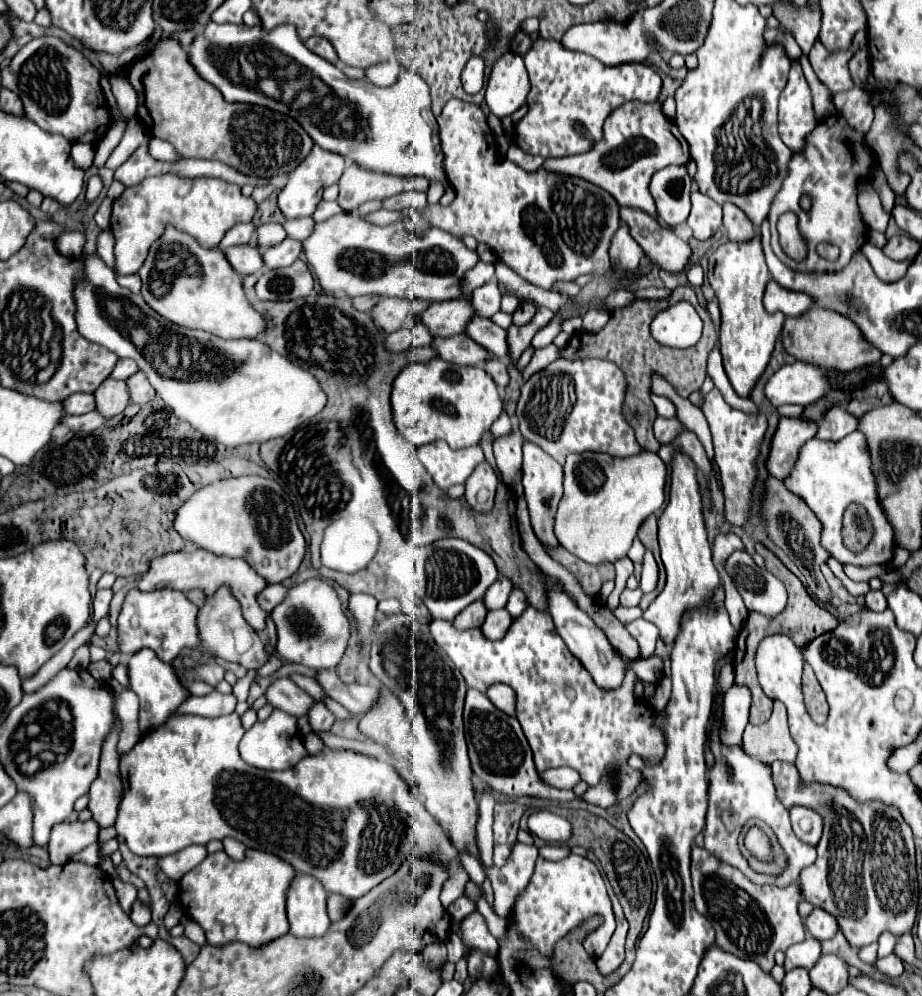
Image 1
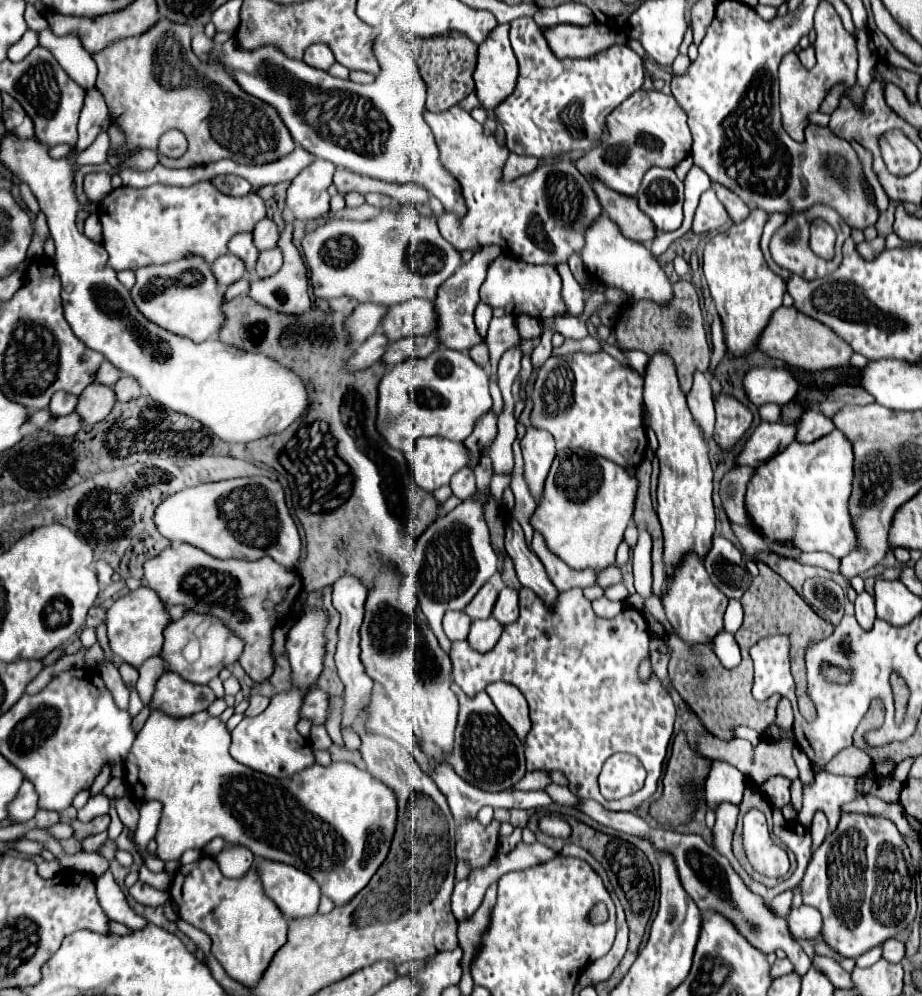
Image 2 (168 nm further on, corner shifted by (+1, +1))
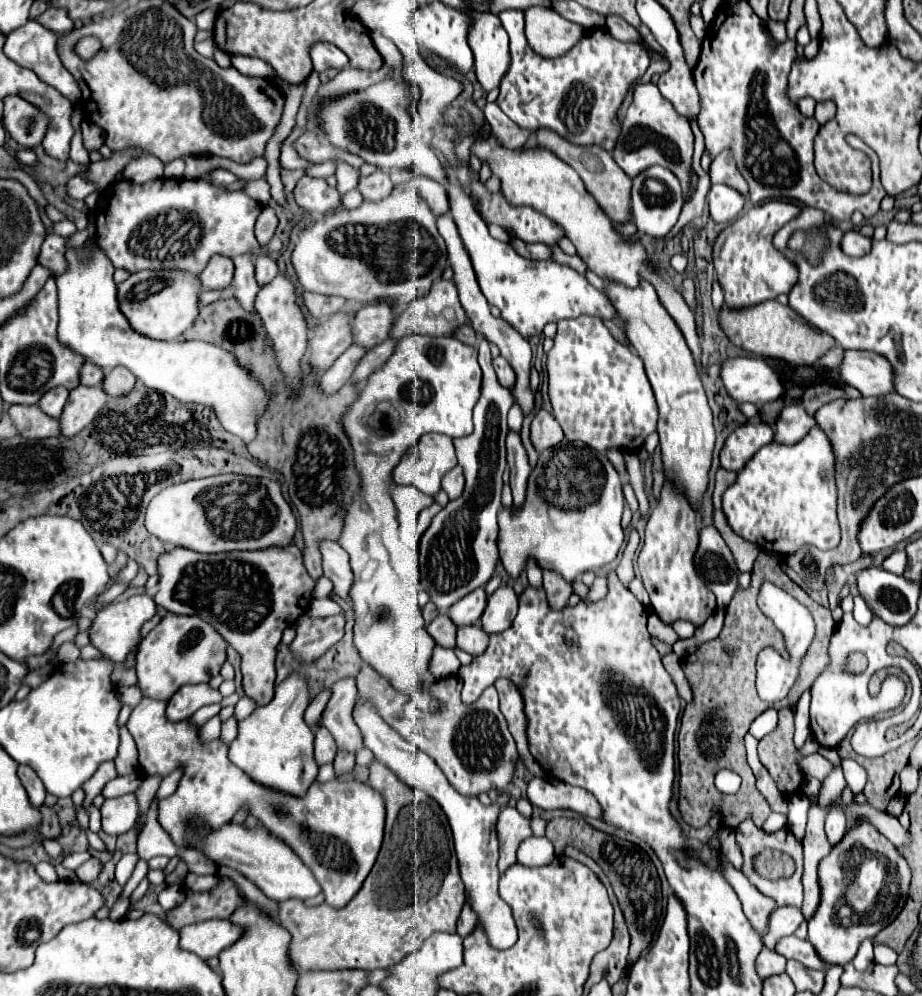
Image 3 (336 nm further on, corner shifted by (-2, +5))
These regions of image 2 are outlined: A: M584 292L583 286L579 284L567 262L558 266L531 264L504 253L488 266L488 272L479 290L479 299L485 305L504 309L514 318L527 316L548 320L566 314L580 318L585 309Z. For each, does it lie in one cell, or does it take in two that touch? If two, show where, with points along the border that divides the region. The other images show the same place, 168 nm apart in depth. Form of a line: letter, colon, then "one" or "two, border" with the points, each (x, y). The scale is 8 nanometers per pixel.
A: two, border (556, 266), (555, 269), (562, 284), (562, 298), (569, 313)

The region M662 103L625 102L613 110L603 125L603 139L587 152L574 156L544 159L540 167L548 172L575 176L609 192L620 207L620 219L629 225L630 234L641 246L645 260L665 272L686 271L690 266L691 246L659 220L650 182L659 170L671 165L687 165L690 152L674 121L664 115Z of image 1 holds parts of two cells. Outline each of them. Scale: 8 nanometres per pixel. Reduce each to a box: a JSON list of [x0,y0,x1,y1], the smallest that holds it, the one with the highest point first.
[[540,101,690,219],[620,207,691,274]]

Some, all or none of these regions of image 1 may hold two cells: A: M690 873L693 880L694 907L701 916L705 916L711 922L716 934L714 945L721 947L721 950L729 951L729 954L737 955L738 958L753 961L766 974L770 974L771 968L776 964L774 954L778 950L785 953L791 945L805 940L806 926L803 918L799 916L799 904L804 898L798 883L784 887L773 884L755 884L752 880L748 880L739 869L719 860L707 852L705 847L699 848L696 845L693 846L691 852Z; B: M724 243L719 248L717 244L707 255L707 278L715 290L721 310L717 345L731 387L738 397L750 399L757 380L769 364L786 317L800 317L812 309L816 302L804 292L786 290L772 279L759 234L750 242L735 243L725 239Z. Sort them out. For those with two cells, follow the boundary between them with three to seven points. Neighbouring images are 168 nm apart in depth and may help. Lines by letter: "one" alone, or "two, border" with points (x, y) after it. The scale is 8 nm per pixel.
A: one
B: two, border (772, 279), (764, 288), (762, 295), (763, 307), (769, 313), (780, 312), (785, 317)

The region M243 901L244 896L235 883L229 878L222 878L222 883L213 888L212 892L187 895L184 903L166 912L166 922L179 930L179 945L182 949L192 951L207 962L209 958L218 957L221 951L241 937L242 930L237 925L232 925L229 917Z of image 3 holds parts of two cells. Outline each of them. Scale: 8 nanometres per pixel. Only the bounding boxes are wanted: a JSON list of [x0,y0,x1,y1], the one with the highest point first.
[[166,878,244,930],[179,918,242,962]]

